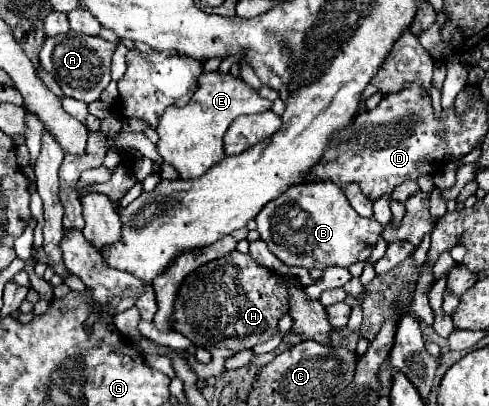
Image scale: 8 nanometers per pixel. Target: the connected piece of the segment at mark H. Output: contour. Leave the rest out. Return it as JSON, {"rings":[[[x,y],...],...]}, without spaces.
{"rings":[[[232,251],[222,259],[202,265],[182,281],[174,301],[172,329],[196,345],[208,347],[212,363],[198,371],[202,379],[210,379],[224,371],[224,361],[228,357],[268,341],[276,333],[278,319],[286,311],[288,287],[276,277],[276,273],[258,265],[250,255]]]}

